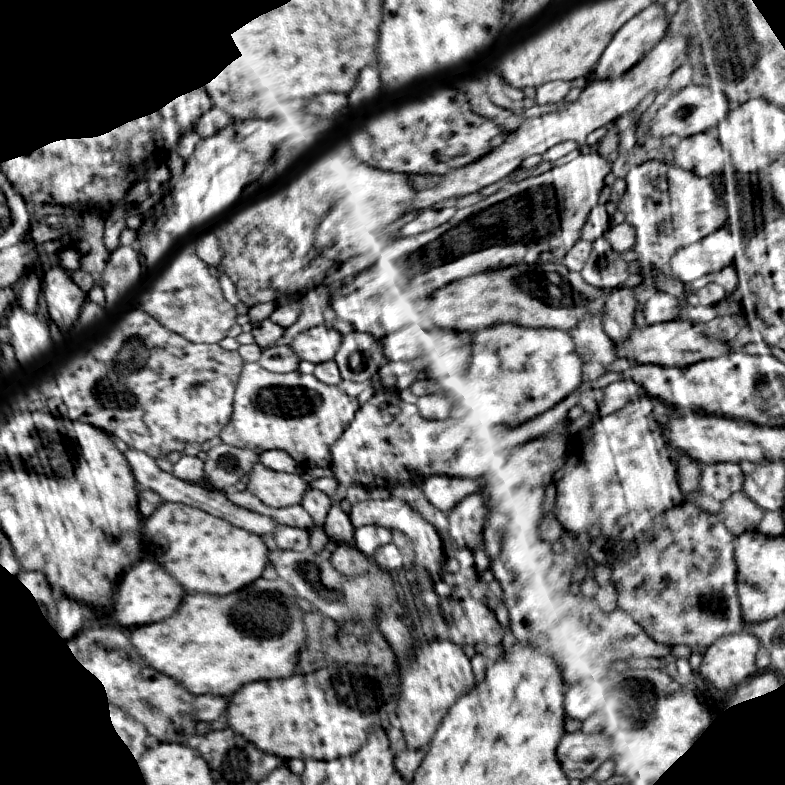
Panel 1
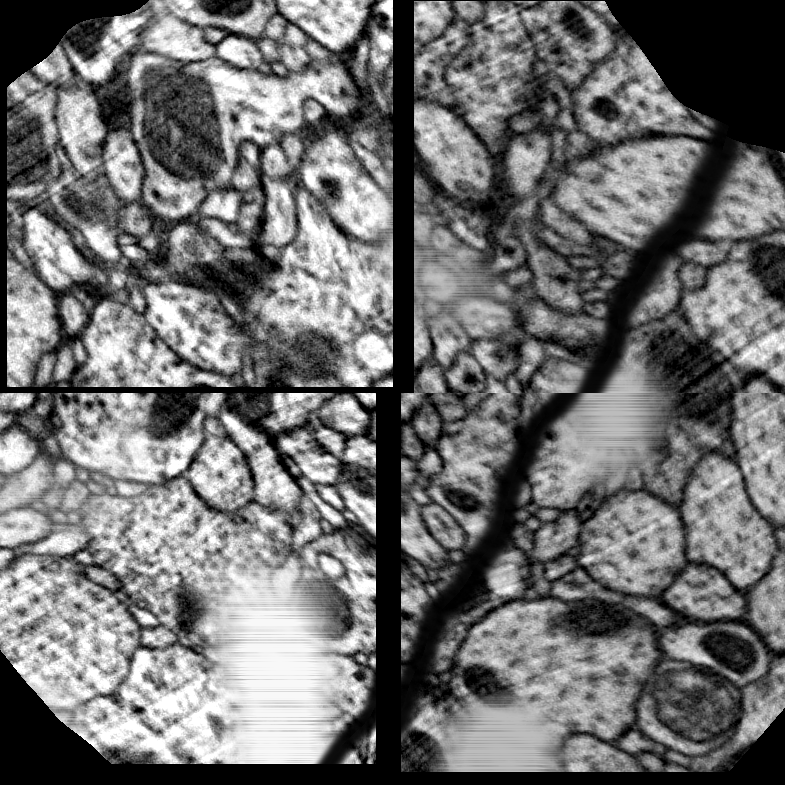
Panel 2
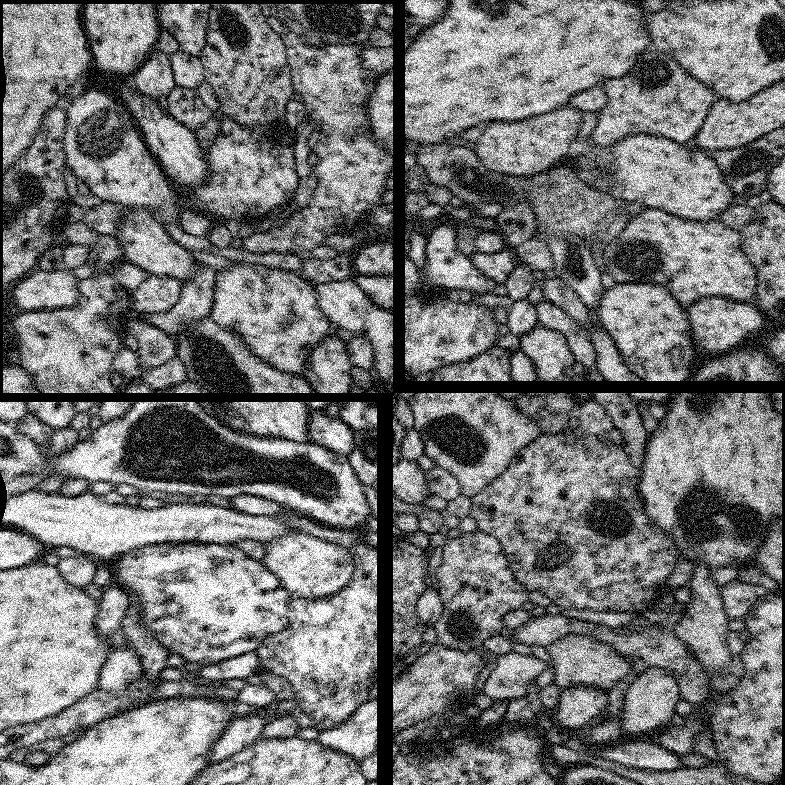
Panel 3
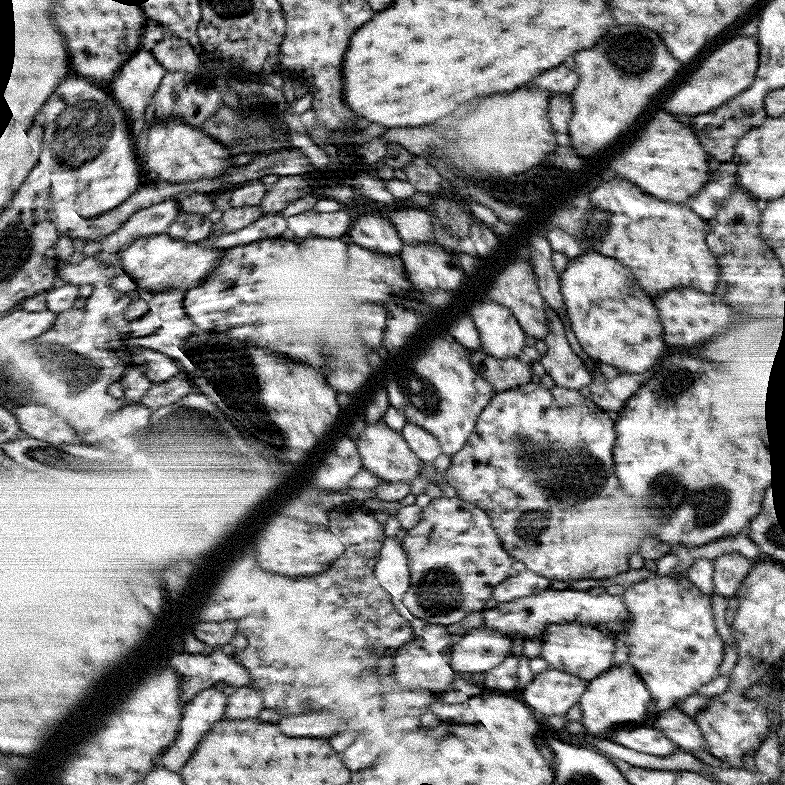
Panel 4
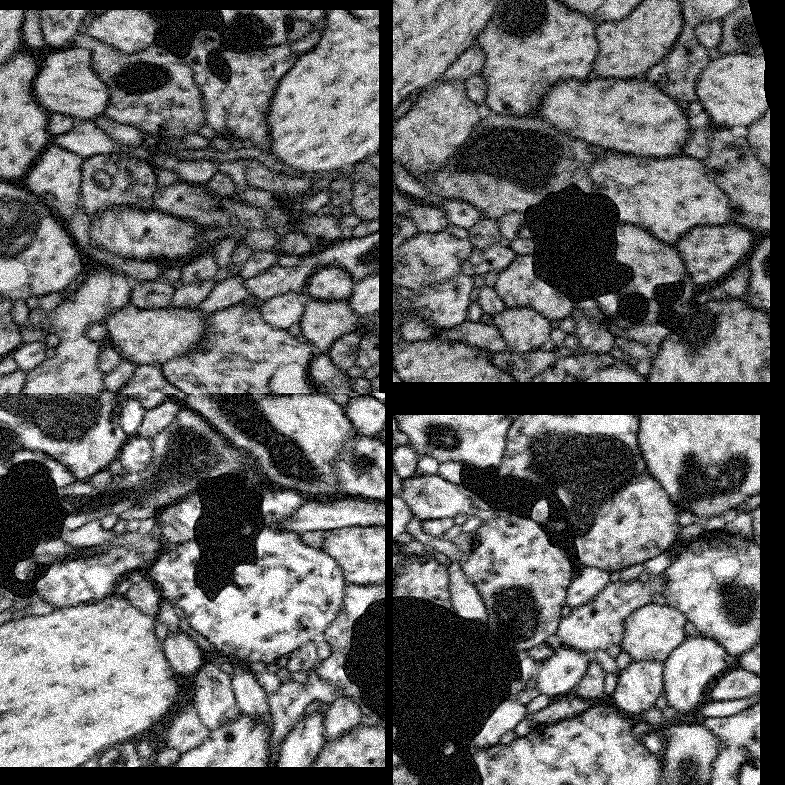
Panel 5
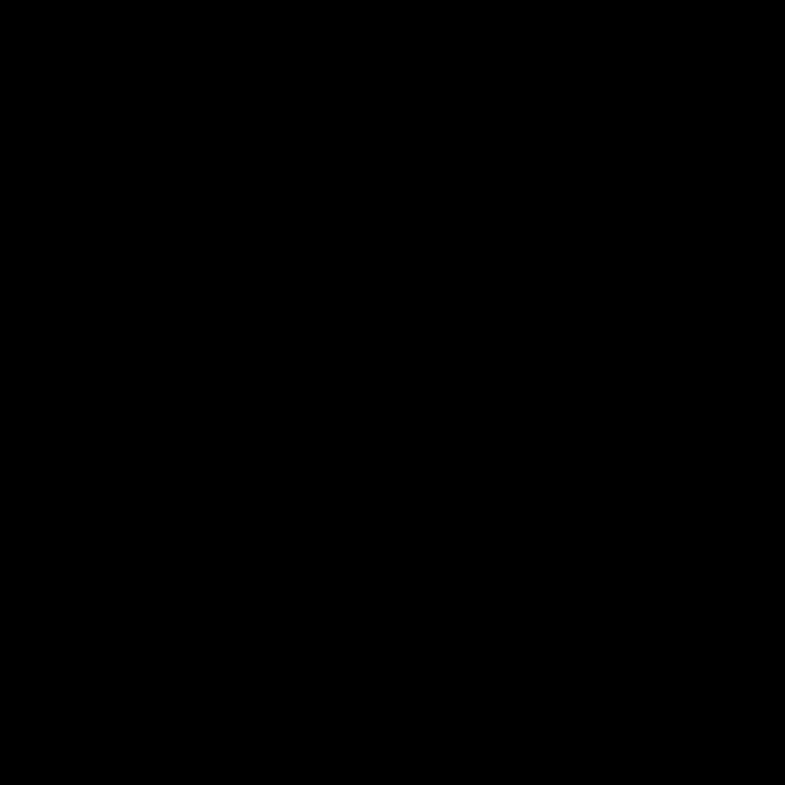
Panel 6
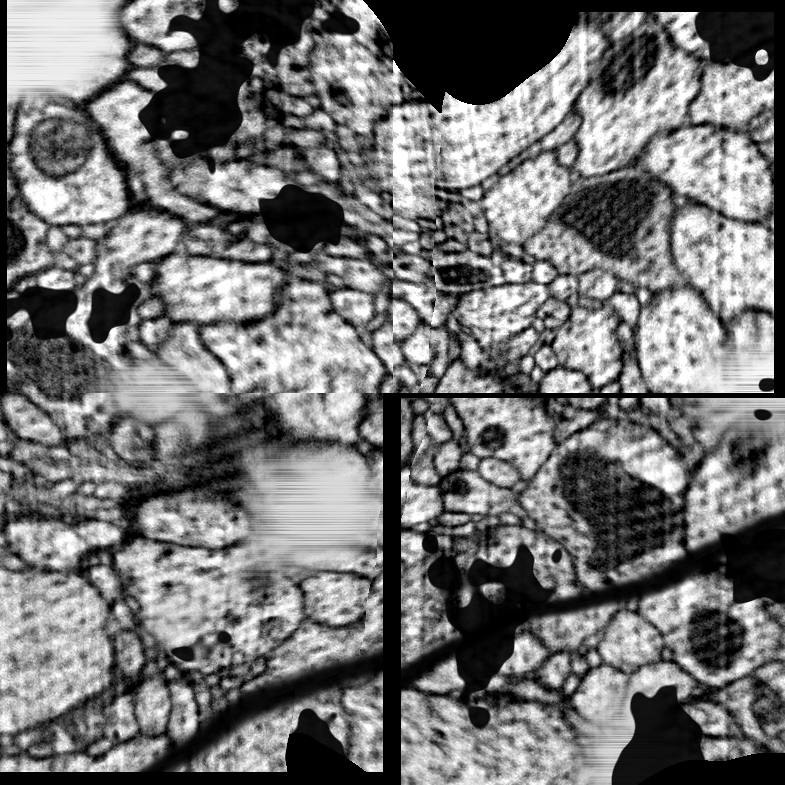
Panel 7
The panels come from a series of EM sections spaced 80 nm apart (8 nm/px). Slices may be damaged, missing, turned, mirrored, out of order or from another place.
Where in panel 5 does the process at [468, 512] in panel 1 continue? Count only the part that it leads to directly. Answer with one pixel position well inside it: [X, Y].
[331, 283]

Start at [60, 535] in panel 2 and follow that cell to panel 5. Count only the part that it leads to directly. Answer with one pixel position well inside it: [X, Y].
[345, 713]

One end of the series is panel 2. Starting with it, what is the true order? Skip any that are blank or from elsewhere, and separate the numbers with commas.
2, 7, 5, 4, 3, 1

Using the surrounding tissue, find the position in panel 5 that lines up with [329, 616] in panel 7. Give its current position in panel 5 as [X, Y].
[374, 577]

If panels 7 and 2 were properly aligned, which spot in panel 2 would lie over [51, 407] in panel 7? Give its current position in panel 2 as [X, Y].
[149, 162]

